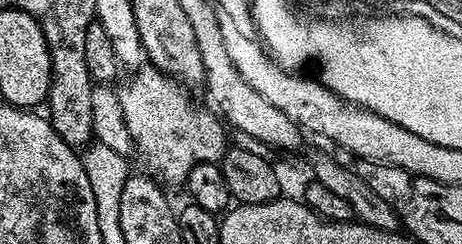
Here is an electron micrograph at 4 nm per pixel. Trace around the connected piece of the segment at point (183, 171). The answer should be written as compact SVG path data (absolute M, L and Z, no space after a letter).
M145 65L133 70L130 77L132 80L119 88L122 113L126 116L126 129L130 129L135 154L140 154L143 170L151 178L169 188L179 183L181 186L187 184L194 165L214 163L224 158L230 139L224 136L225 124L215 110L207 111L192 103L188 96L191 94L157 67Z

